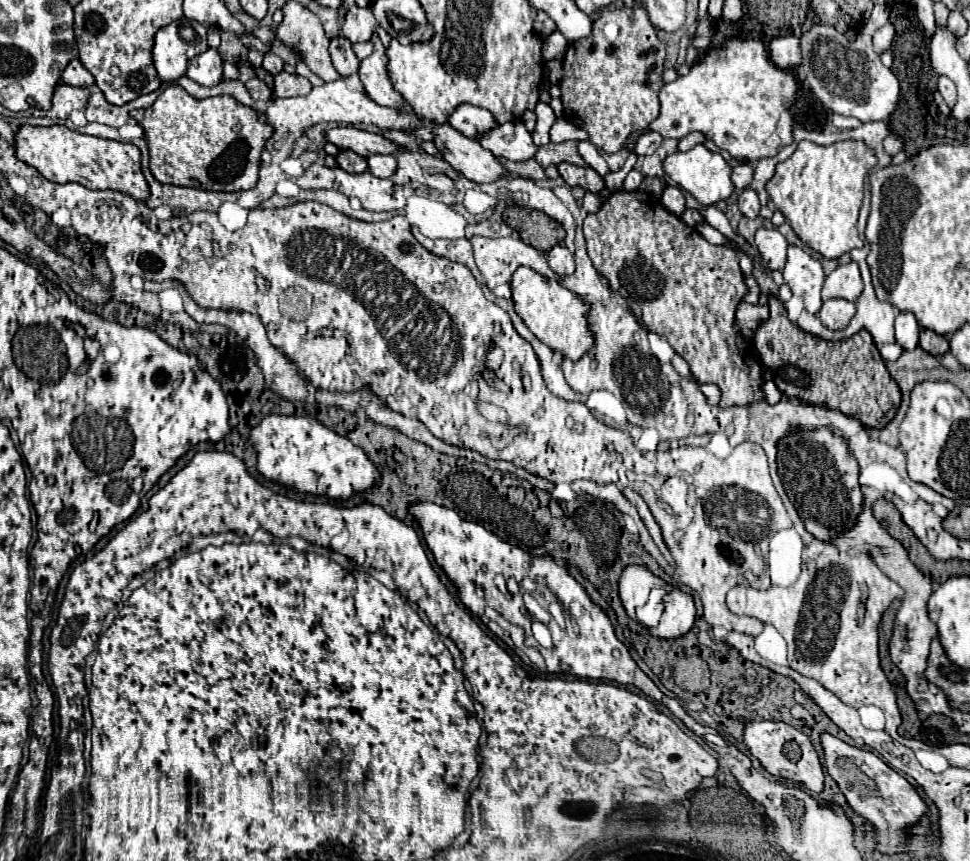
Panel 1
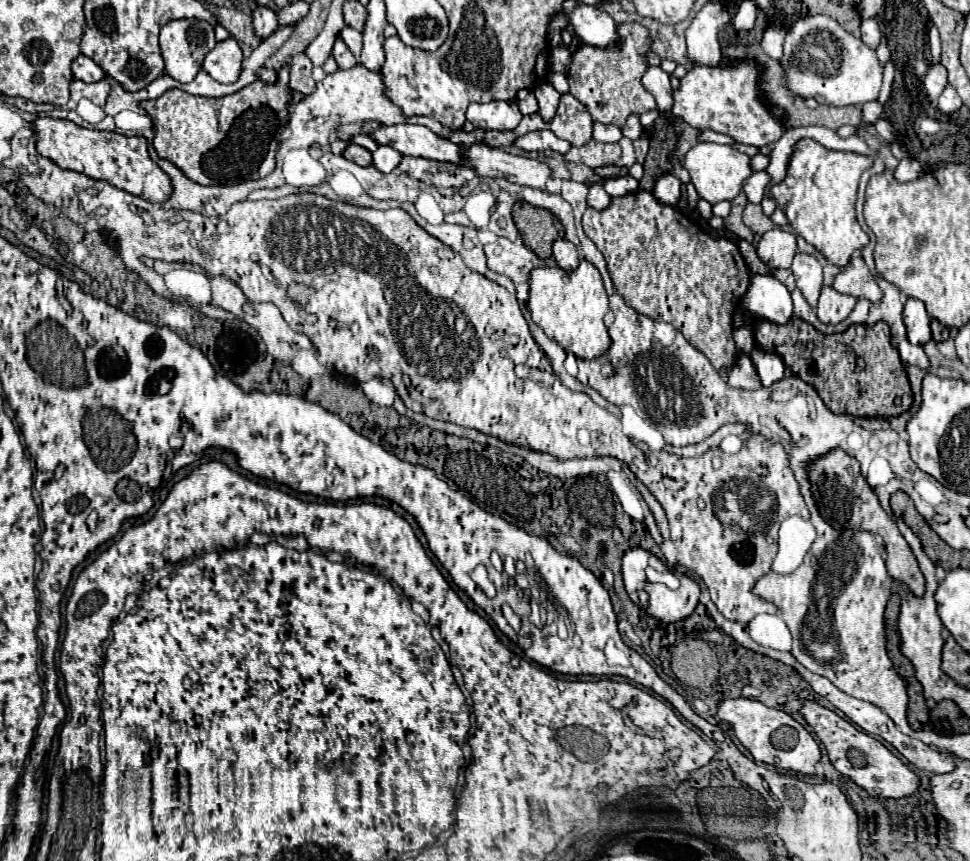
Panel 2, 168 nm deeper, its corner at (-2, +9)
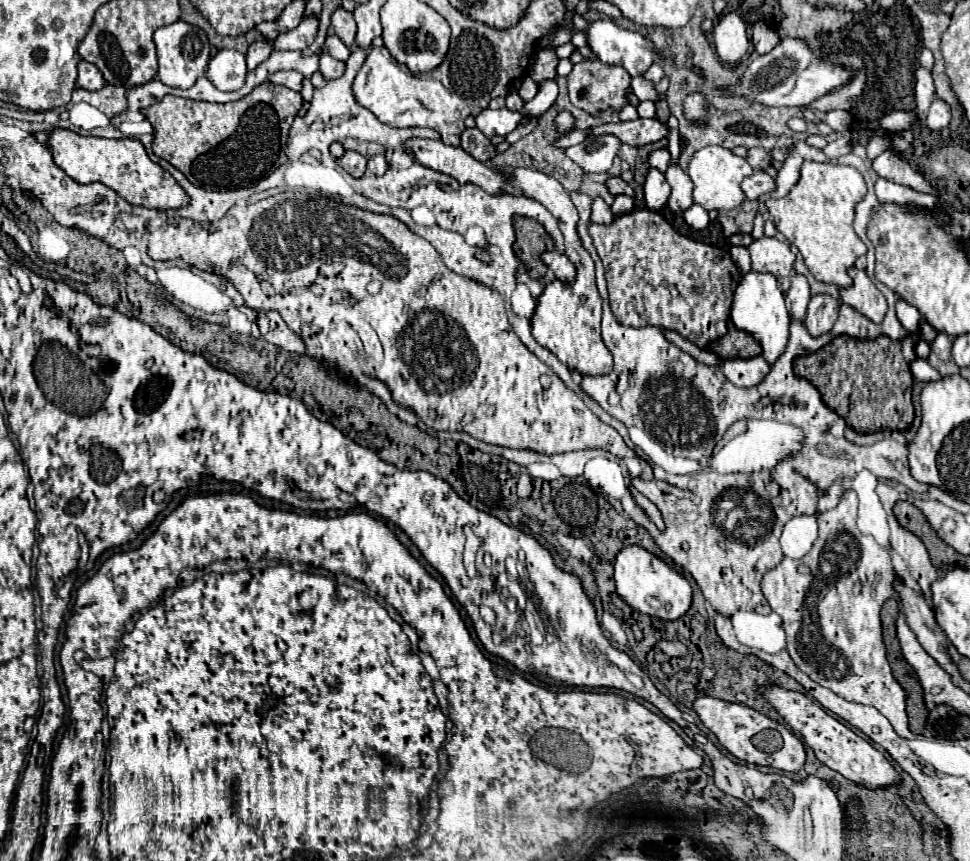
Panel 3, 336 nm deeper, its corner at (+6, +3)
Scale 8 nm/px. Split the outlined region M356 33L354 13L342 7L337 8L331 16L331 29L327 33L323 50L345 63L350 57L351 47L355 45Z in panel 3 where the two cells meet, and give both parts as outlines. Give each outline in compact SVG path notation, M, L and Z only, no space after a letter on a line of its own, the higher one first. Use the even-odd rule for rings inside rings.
M337 8L331 16L331 31L348 47L355 45L357 23L353 12L347 12L344 8Z
M330 30L329 33L327 33L323 50L329 52L336 60L341 60L345 63L348 57L350 57L351 47L346 46L346 44Z

